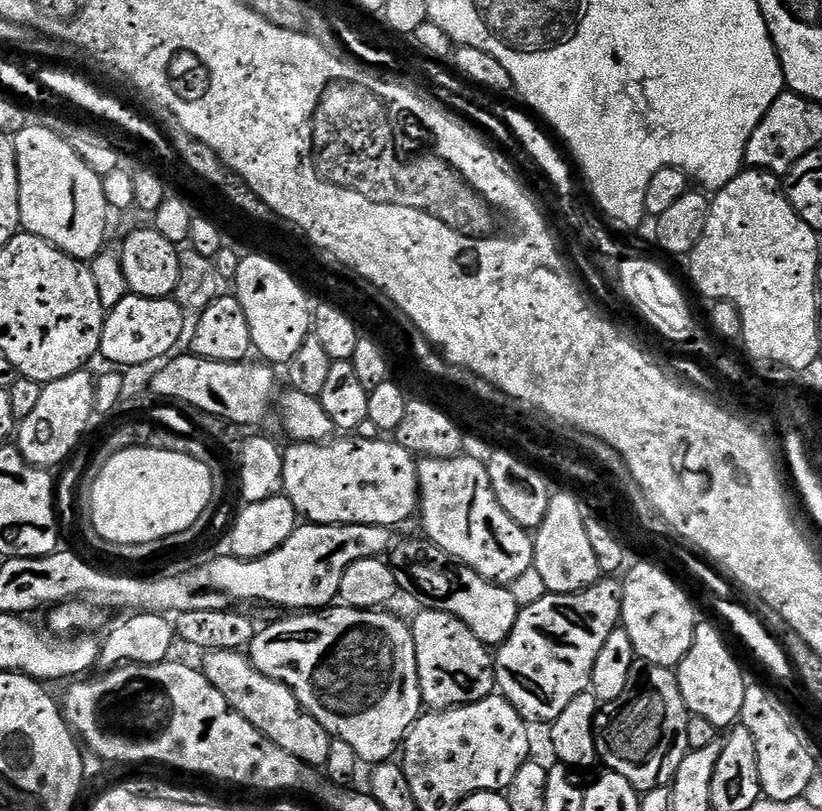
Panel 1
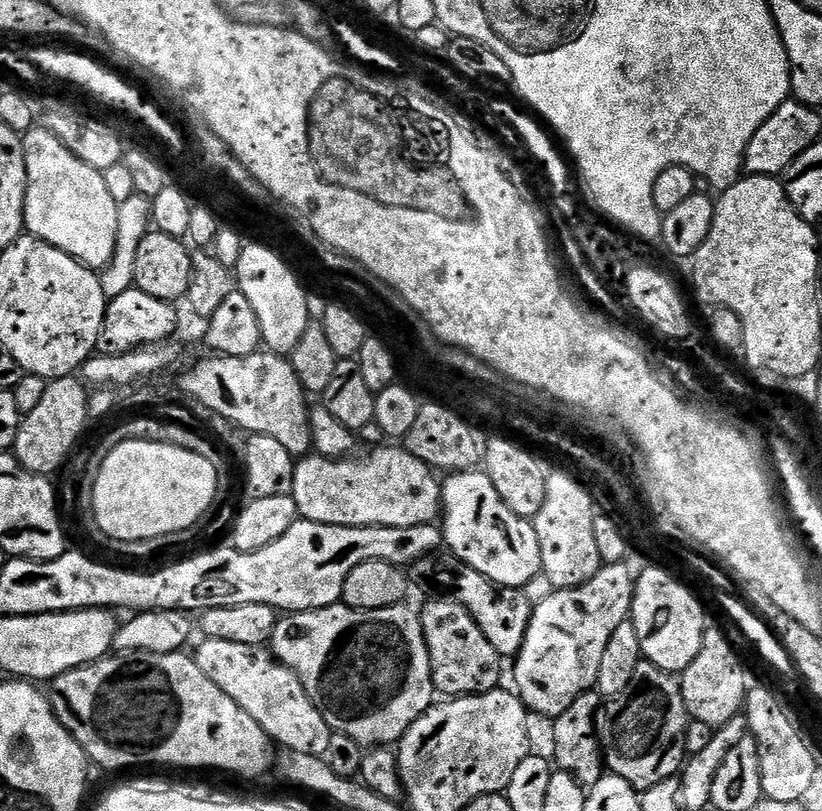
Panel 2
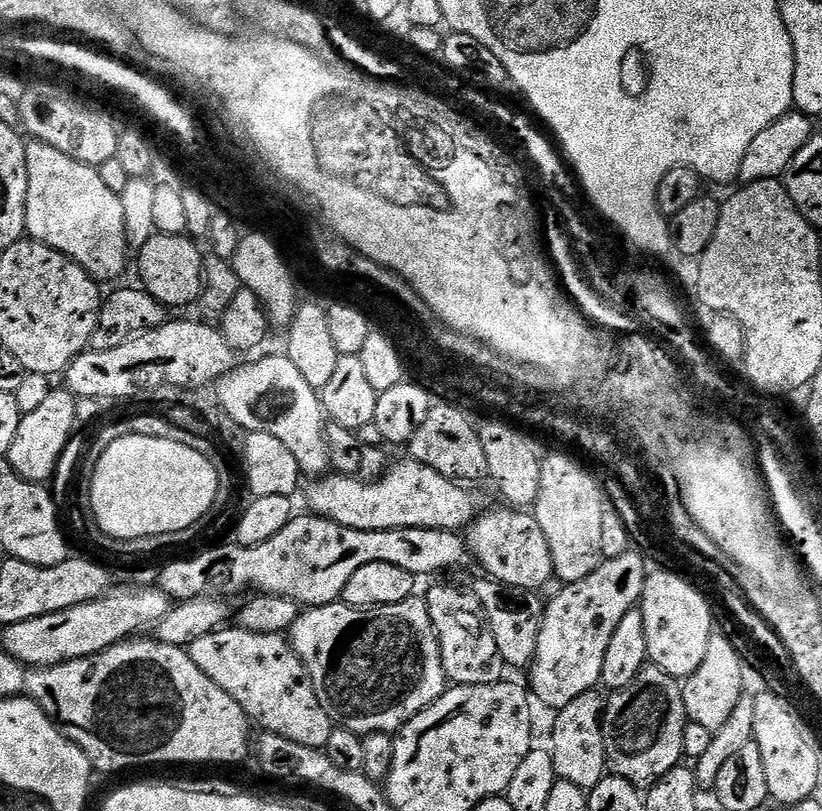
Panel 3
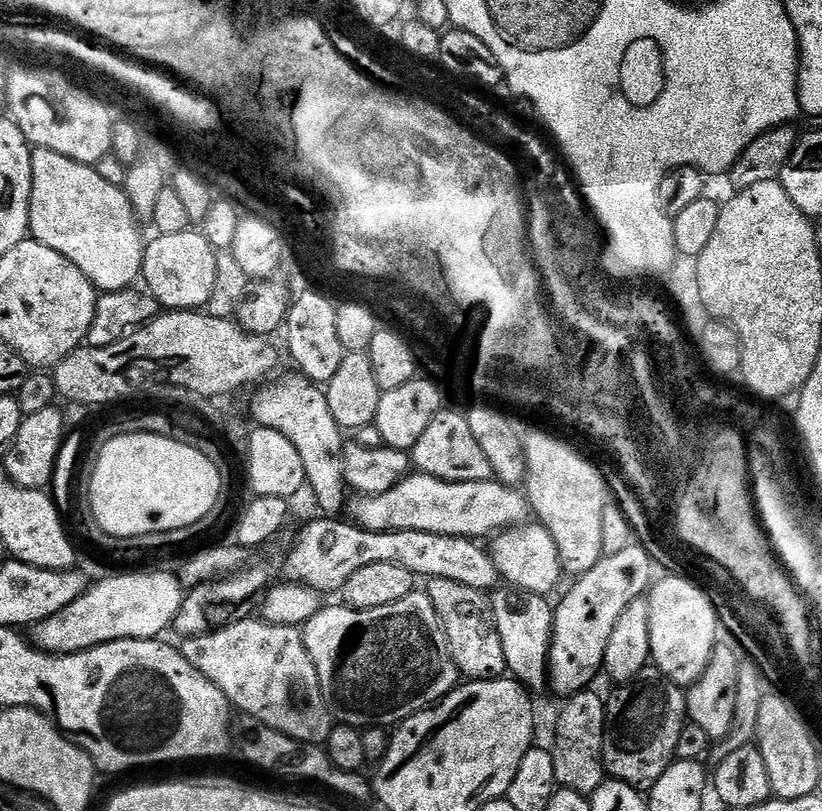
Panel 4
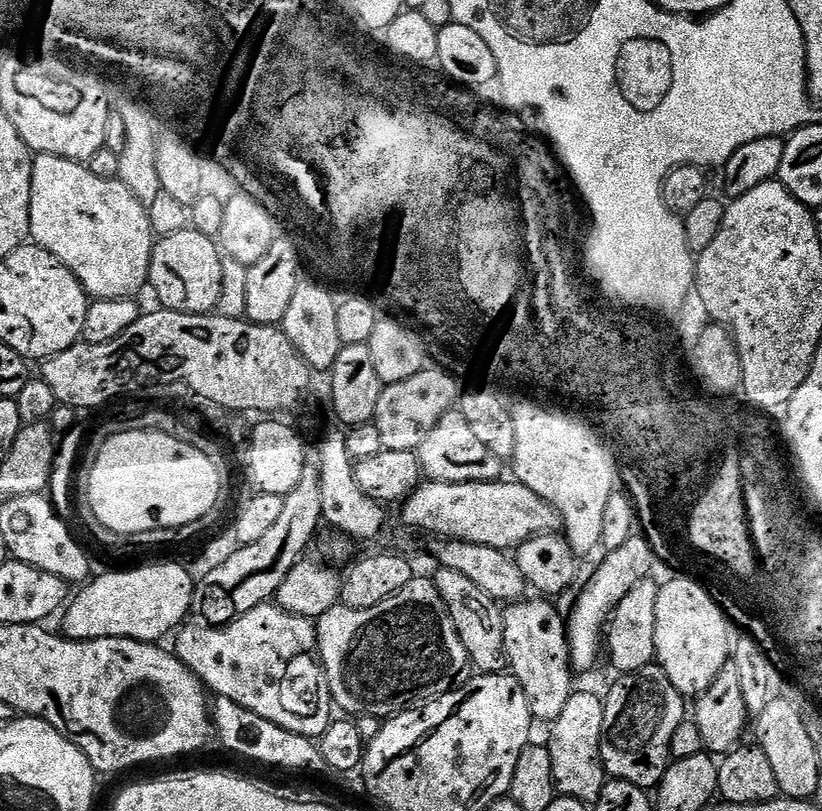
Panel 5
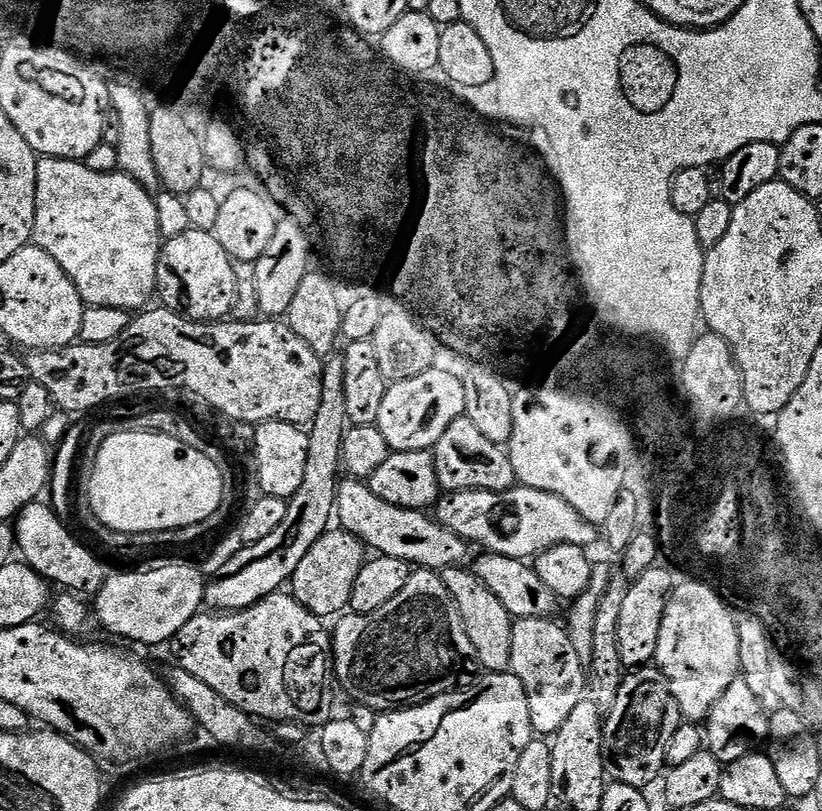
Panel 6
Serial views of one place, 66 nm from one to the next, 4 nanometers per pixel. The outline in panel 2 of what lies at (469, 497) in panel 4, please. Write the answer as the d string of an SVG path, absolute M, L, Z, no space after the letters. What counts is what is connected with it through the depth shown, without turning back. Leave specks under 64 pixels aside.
M373 447L369 456L357 460L319 454L297 459L290 493L297 513L305 520L359 528L409 528L433 523L442 512L437 473L403 447L388 447Z

